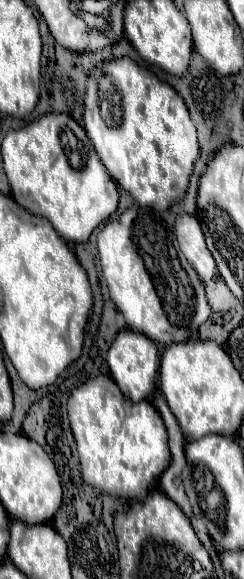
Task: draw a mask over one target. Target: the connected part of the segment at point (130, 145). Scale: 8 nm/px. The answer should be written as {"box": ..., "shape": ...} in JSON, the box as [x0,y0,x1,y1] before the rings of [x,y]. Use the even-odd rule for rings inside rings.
{"box":[84,56,198,210],"shape":[[[128,56],[100,62],[88,74],[88,88],[84,96],[84,128],[94,144],[102,164],[110,172],[110,176],[132,194],[132,198],[140,206],[168,210],[172,202],[184,196],[188,188],[188,178],[192,174],[192,166],[198,156],[198,140],[196,128],[188,114],[188,108],[182,96],[166,82],[156,78],[144,66],[138,66]]]}

